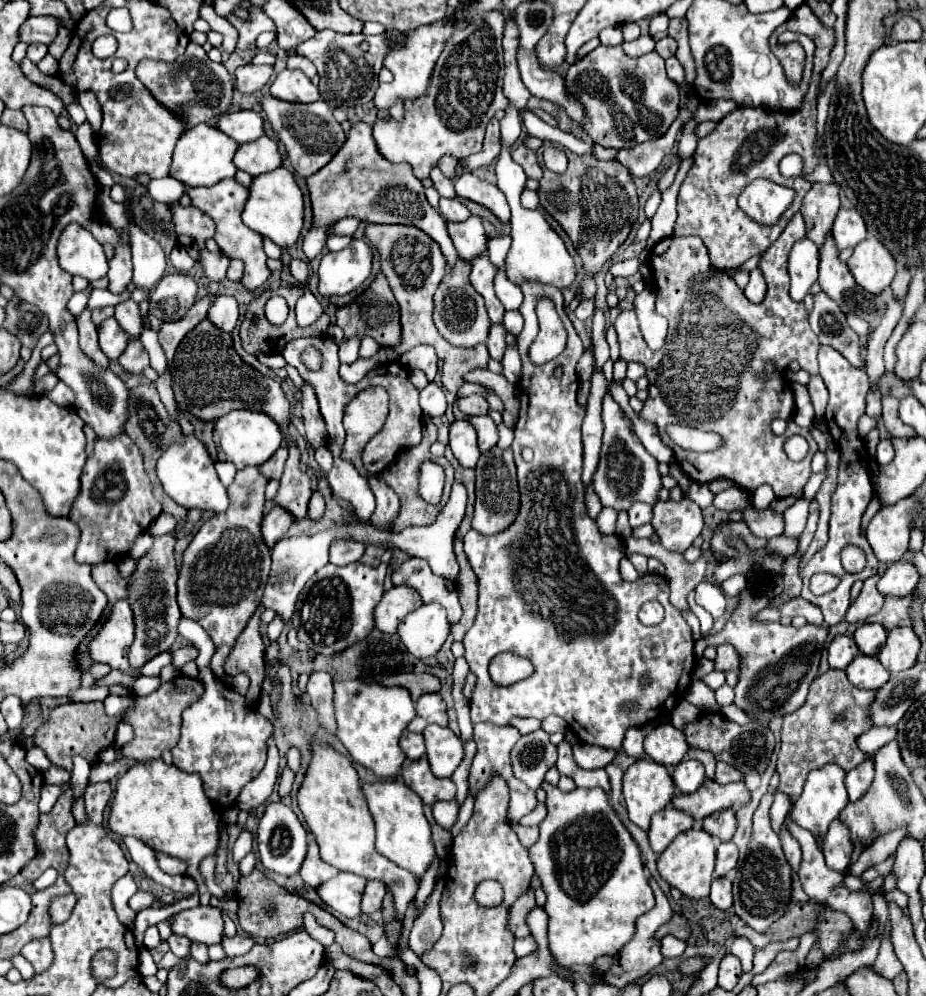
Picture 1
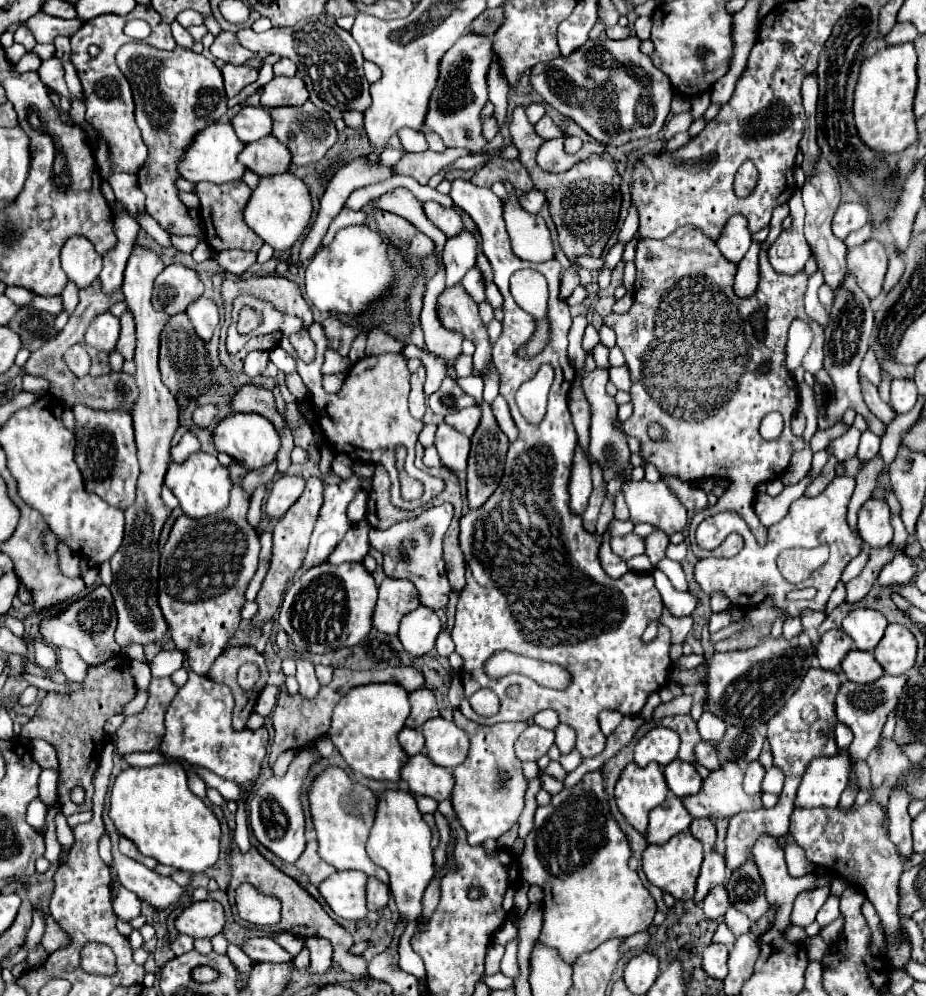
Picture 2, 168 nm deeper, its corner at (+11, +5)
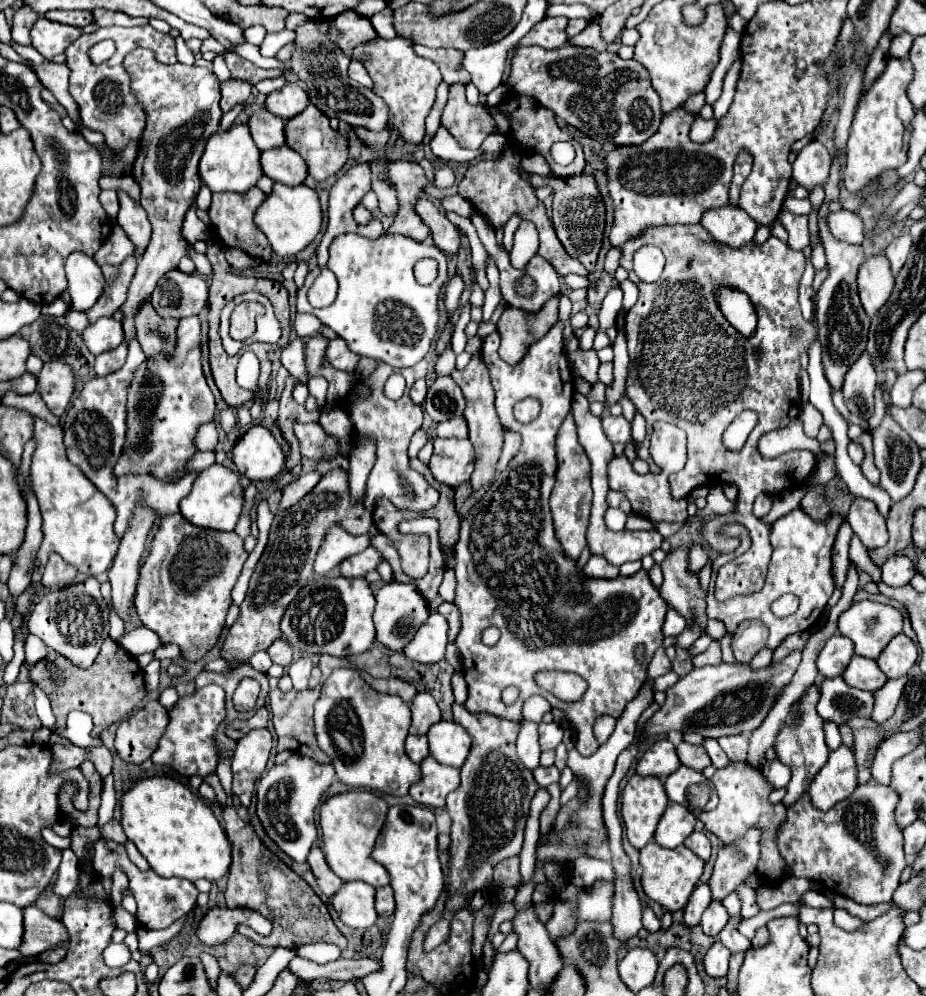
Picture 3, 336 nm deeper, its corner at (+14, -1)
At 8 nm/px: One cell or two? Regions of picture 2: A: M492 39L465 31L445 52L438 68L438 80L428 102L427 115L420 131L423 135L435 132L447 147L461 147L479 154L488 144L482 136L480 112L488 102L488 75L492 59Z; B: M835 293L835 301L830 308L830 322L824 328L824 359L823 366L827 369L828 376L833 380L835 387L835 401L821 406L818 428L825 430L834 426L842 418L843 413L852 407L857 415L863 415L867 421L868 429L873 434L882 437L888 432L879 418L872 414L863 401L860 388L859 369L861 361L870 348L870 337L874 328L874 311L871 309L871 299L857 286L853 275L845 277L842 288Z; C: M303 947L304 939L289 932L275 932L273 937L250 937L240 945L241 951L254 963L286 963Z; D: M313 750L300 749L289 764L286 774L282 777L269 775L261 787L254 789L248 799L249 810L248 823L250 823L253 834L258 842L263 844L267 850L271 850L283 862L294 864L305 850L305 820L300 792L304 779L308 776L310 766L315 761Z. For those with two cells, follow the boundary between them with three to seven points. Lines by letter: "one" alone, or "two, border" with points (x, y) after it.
A: one
B: one
C: two, border (273, 937), (282, 947), (293, 957)
D: one

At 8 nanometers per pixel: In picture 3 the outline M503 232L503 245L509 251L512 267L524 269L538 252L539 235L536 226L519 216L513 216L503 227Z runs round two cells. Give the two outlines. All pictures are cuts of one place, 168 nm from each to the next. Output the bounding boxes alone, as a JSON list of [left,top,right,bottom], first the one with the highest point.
[[503,216,523,251],[509,221,539,269]]

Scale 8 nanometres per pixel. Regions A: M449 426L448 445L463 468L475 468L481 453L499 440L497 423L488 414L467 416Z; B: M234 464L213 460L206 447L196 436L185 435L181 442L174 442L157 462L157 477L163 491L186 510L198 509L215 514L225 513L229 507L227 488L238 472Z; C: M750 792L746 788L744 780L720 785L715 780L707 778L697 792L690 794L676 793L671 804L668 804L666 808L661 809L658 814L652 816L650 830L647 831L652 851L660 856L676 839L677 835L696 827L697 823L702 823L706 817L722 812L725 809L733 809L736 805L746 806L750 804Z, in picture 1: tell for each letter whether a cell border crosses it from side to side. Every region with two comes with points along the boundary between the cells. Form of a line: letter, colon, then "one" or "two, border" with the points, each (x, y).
A: two, border (467, 419), (467, 422), (474, 429), (477, 447), (481, 452)
B: two, border (216, 461), (214, 463), (214, 470), (219, 480), (227, 487)
C: two, border (670, 804), (687, 812), (696, 823)

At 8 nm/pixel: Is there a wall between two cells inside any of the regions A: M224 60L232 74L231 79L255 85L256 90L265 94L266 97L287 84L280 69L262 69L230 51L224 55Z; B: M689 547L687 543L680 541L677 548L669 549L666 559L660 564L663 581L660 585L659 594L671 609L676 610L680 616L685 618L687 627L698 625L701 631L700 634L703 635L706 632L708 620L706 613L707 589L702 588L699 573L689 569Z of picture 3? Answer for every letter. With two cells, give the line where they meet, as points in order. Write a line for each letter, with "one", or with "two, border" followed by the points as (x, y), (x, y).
A: two, border (282, 75), (265, 78), (254, 84)
B: one

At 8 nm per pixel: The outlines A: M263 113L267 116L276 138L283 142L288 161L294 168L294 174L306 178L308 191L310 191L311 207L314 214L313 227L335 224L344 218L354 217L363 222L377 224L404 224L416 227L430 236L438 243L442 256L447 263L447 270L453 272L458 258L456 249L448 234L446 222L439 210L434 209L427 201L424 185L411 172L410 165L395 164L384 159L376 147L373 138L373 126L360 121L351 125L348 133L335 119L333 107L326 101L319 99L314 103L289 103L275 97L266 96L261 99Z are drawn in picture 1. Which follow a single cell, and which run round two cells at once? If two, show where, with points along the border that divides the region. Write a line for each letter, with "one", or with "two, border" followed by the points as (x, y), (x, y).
A: two, border (347, 133), (343, 144), (333, 156), (306, 178)

